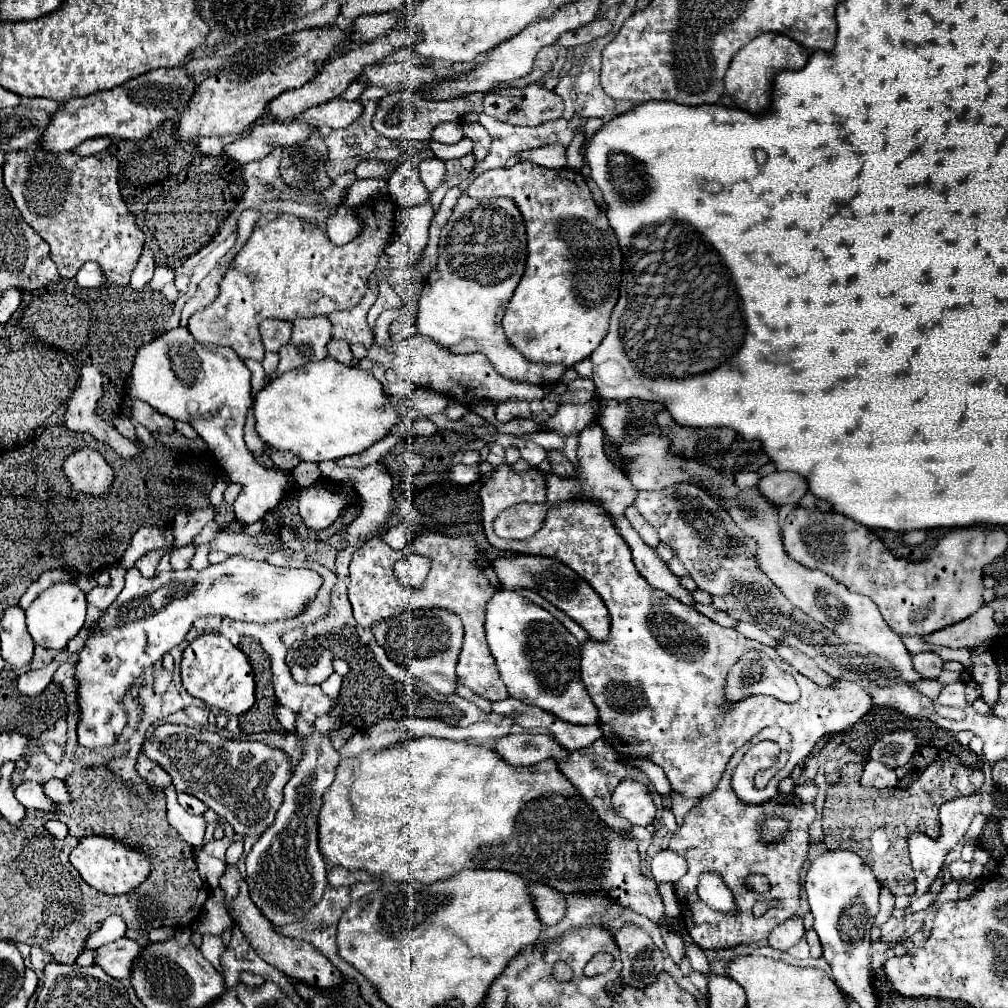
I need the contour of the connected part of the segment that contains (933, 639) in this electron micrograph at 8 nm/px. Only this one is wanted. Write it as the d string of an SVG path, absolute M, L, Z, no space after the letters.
M983 604L975 614L969 618L945 628L933 632L927 642L935 646L947 646L947 648L969 648L985 644L985 640L991 640L999 634L1001 624L995 620L995 610L987 604Z

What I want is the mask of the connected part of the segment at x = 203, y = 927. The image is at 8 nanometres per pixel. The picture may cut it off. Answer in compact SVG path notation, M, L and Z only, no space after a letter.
M221 888L211 890L211 894L209 894L205 906L203 906L203 912L201 912L201 916L195 924L197 932L221 936L225 930L233 928L233 920L227 916L225 908L221 906L223 900L225 900L225 892Z

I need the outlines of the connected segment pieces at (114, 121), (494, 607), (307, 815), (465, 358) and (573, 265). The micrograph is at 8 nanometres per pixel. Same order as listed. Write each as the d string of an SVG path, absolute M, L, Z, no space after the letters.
M183 68L151 70L139 78L125 82L113 90L101 90L85 98L71 98L51 118L45 134L41 134L41 152L61 154L75 150L77 144L89 138L145 138L165 120L175 118L195 92L195 82Z
M499 588L485 608L485 632L511 698L547 710L571 724L597 724L597 708L579 680L581 646L557 618L519 592Z
M319 716L313 726L315 732L303 740L305 756L283 790L285 800L277 812L273 828L263 832L247 858L245 882L249 886L249 896L261 914L275 926L301 922L327 888L325 860L317 844L317 814L321 808L321 796L331 786L341 758L329 740L333 718Z
M409 303L399 310L386 310L377 319L375 330L373 330L373 342L381 350L389 352L393 360L399 360L399 370L395 374L413 386L433 390L437 394L443 394L463 406L475 406L481 400L491 400L495 404L507 402L507 400L537 400L545 398L549 390L545 386L533 386L533 384L519 384L511 382L495 372L495 368L489 364L489 360L483 354L451 354L447 348L435 344L427 336L411 336L407 340L393 340L389 334L389 323L395 321L401 313L408 313Z
M517 162L511 168L497 168L479 174L465 190L473 198L509 196L519 206L527 226L527 268L503 314L503 330L513 348L527 360L565 364L567 368L591 356L609 330L609 316L619 296L621 250L607 224L605 212L595 204L585 178L571 168L543 168L533 162Z

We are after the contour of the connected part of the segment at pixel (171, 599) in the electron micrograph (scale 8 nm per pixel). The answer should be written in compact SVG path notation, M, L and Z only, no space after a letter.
M241 553L237 556L231 556L227 558L225 562L221 564L215 564L215 566L209 566L205 570L185 570L185 572L161 572L153 578L143 578L141 572L133 566L127 570L125 574L125 588L123 592L117 596L117 600L113 602L111 608L105 610L105 614L101 616L101 620L97 622L97 628L93 630L93 634L89 636L87 640L87 646L79 652L79 660L77 660L77 680L81 682L79 686L79 706L81 706L81 720L79 720L79 728L77 728L77 734L79 734L79 744L83 746L89 746L89 748L97 748L97 746L113 746L115 740L119 738L121 730L125 728L125 712L123 712L123 706L121 706L121 696L125 694L125 690L133 684L133 680L147 668L147 666L153 666L157 660L163 658L163 654L167 654L173 646L177 646L185 636L187 632L191 630L191 624L197 620L197 618L207 618L207 616L221 616L221 618L231 618L231 620L239 620L239 622L253 622L253 624L267 624L267 622L275 622L275 620L289 620L289 618L297 618L301 616L307 606L317 598L319 594L319 588L323 586L323 576L313 570L313 568L285 568L285 566L273 566L269 562L257 562L257 560L247 560L245 556L241 556Z

